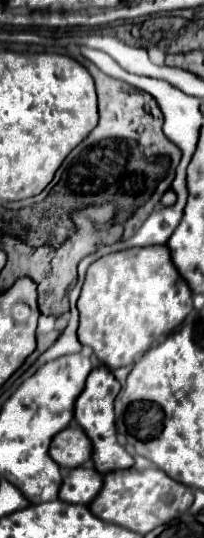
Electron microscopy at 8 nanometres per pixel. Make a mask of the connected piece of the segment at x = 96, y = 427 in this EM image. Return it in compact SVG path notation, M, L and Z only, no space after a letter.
M100 365L100 367L92 369L92 373L88 375L86 387L80 393L80 397L76 399L76 407L74 407L74 417L76 417L78 425L84 429L84 433L92 441L92 459L100 473L110 473L116 469L130 469L134 465L132 455L116 441L114 399L116 399L118 391L120 391L120 383L116 381L112 369L108 369L106 365Z

